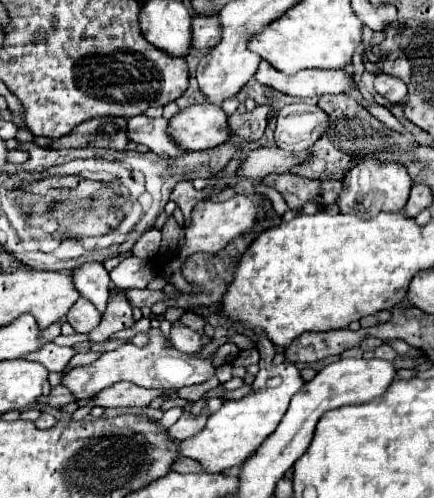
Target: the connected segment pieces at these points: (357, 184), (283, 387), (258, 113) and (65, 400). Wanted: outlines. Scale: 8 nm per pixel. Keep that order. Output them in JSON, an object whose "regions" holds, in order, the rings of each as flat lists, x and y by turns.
{"regions":[[[364,160,360,164,356,164,342,180,342,192,336,200,340,212,344,214,354,214,360,218,372,218,378,212,394,212,394,210,402,210,410,188,412,188,412,180,406,172,404,166,396,164,396,162,380,162,380,160]],[[256,336,256,340,260,350,260,364,258,364,260,372,252,382,250,394,246,394,240,400,224,400,220,410,208,418,206,426,198,434,178,444,178,454,196,460,204,472,214,474,246,462,258,450,264,438,268,438,276,430,276,426,284,418,284,412,288,410,290,398,304,386,304,380,300,378,298,368,294,364,288,366,272,364,274,344,266,336]],[[258,106,254,112,246,112,246,114,236,112,228,116,228,128,232,136,242,138,244,142,258,142,264,136,268,112,270,112,270,106]],[[54,386,48,396,42,394,40,400,38,400,38,404,42,404,42,406,48,406,48,404,50,404,52,408,60,408,60,406,70,404,70,402,74,402,74,396,72,396,70,390,64,388,64,386]]]}

